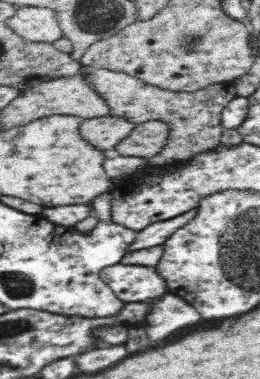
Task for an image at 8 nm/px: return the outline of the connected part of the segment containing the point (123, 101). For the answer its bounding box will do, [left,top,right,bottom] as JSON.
[82,66,237,164]

